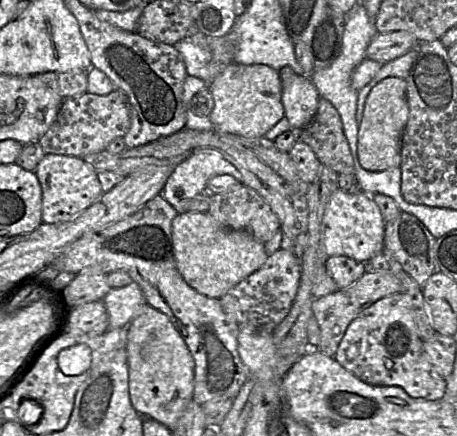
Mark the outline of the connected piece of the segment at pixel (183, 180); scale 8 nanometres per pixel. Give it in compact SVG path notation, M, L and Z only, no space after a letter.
M197 149L174 167L162 195L178 214L185 213L184 201L206 191L208 180L223 174L242 182L242 174L219 150Z

